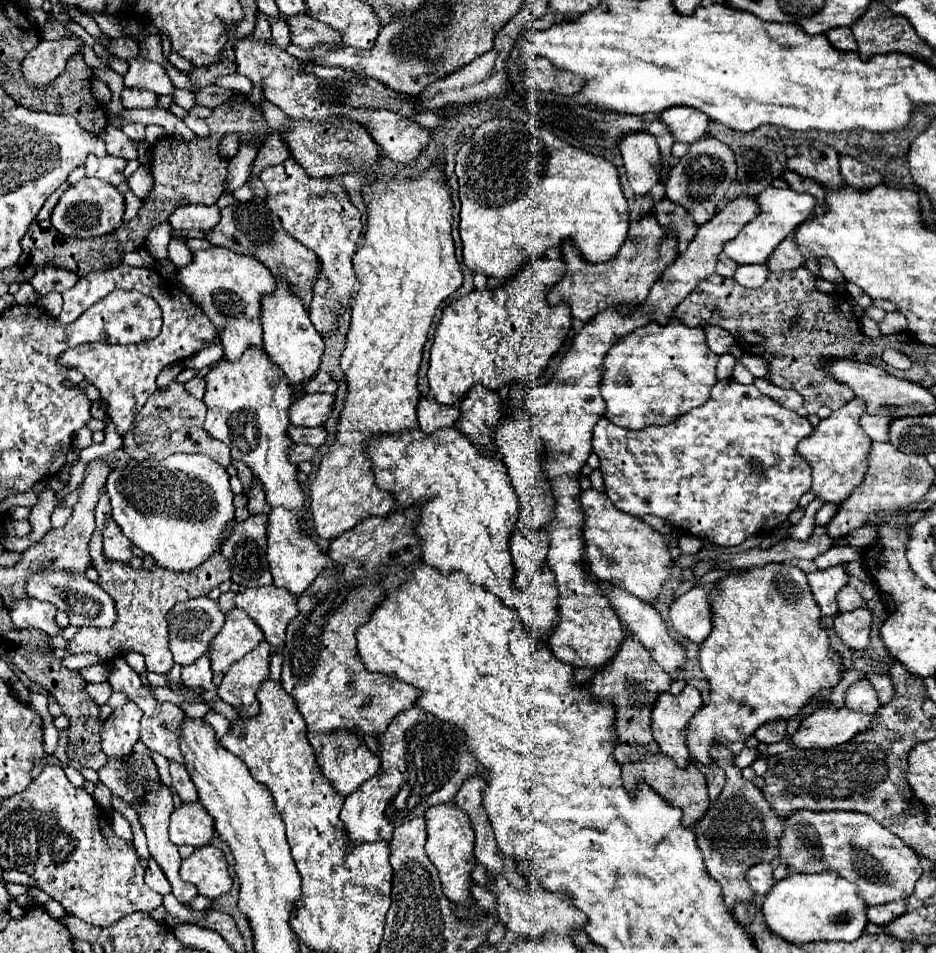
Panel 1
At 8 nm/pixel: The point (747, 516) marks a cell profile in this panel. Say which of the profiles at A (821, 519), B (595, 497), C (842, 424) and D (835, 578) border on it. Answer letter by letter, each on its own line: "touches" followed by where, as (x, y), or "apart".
A: apart
B: touches (619, 508)
C: touches (803, 458)
D: apart

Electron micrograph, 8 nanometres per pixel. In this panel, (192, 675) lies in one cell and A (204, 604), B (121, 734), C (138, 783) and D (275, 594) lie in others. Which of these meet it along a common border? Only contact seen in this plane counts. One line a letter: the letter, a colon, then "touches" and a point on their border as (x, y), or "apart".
A: touches (194, 662)
B: apart
C: apart
D: apart

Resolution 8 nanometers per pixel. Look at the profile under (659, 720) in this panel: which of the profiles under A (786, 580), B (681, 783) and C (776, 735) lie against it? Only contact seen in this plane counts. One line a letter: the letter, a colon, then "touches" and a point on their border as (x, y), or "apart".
A: touches (685, 731)
B: touches (674, 761)
C: apart

